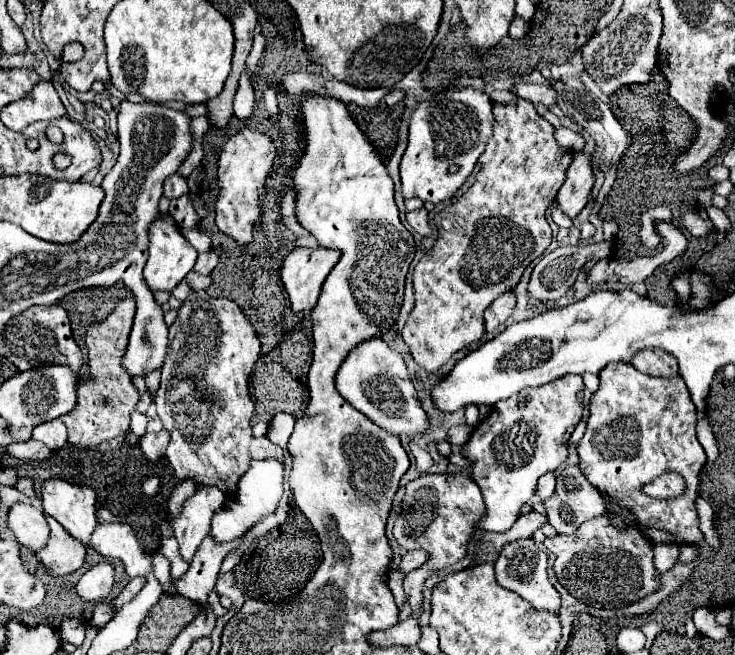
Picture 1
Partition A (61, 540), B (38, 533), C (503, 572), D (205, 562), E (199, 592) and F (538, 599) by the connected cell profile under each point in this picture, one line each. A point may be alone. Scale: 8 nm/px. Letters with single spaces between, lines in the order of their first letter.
A
B
C F
D E

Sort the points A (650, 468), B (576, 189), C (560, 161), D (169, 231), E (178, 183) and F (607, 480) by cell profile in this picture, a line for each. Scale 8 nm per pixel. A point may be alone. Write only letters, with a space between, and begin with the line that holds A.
A F
B
C
D
E

